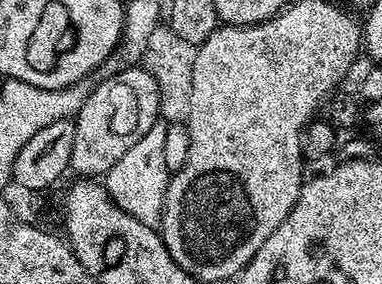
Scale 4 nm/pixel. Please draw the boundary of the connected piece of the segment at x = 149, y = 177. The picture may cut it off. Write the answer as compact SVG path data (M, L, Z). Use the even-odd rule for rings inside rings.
M159 120L155 122L116 164L104 175L104 185L110 194L110 199L128 216L136 216L140 224L157 227L162 220L164 196L170 183L171 171L168 164L164 164L164 132L167 123Z

